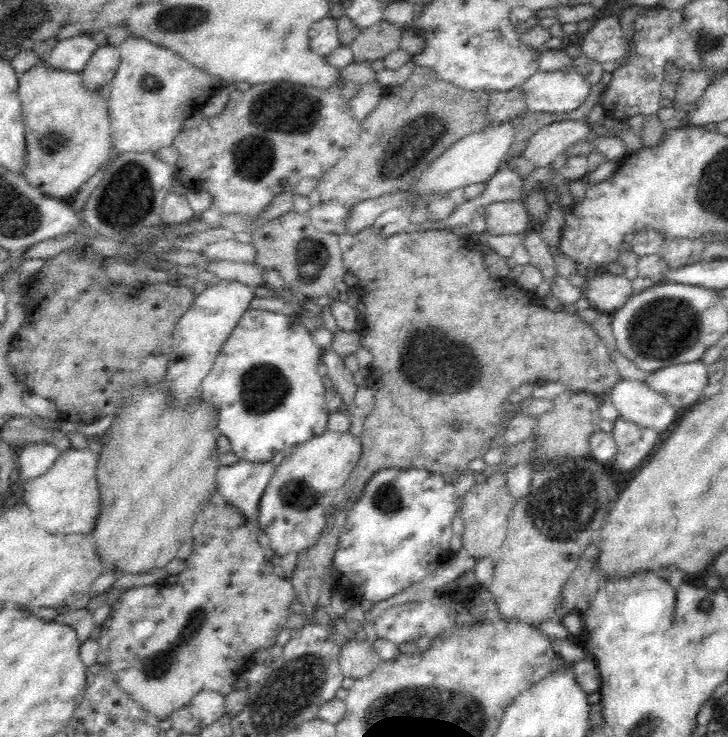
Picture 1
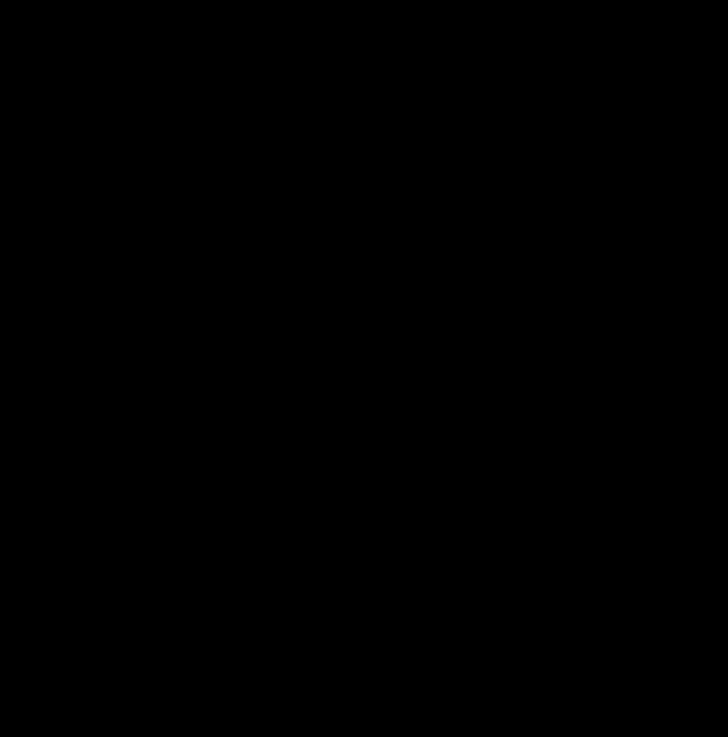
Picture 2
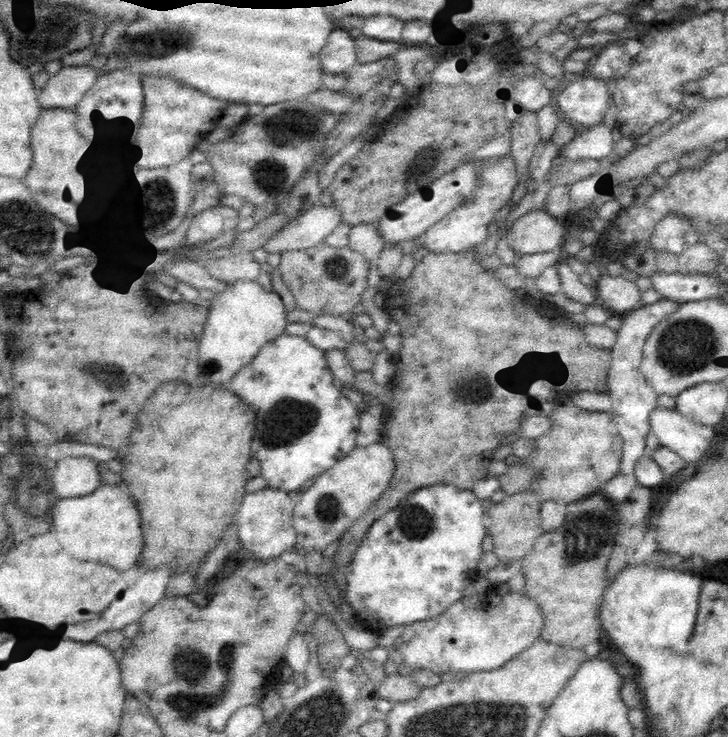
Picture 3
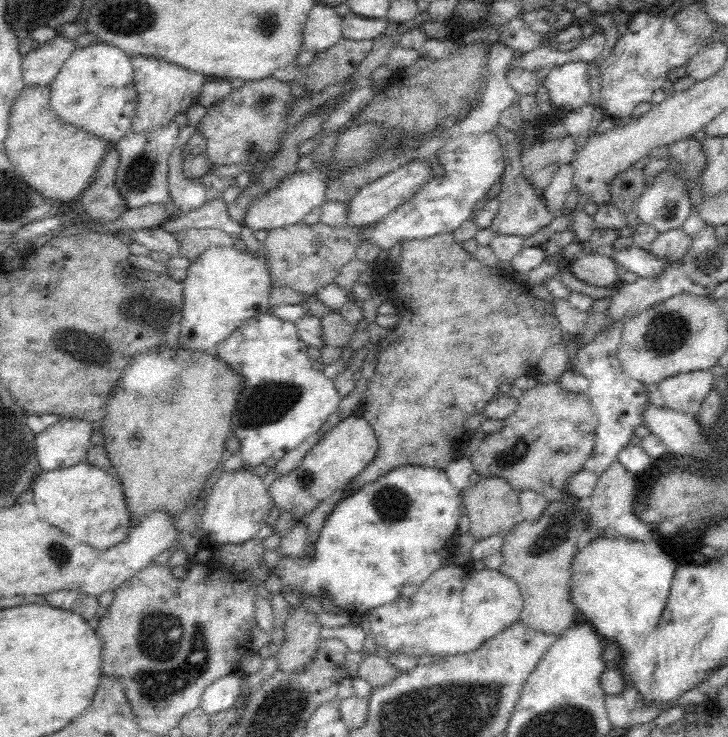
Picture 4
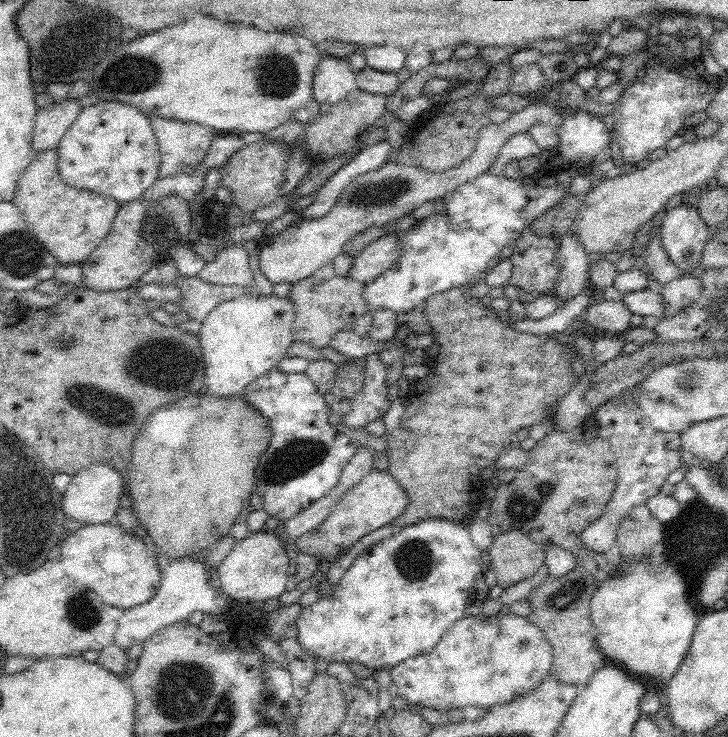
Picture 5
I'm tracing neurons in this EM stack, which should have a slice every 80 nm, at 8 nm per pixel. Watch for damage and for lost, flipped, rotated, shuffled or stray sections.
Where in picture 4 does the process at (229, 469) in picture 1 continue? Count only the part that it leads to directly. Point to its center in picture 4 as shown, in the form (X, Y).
(239, 504)

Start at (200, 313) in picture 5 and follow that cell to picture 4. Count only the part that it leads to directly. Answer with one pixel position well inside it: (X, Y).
(193, 243)

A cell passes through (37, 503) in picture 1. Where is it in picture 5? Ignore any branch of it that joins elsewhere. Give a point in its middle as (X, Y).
(122, 569)

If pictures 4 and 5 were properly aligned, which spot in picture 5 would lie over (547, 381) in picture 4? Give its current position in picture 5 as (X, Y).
(568, 431)

